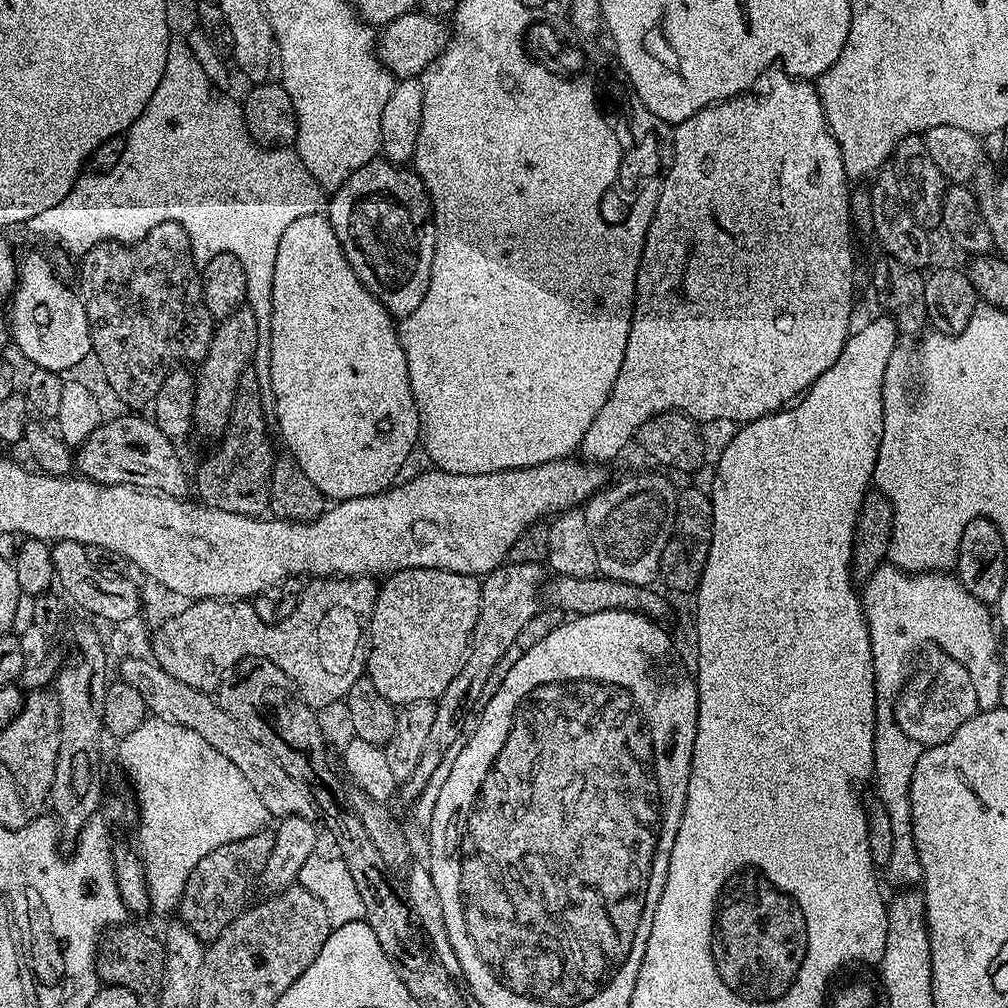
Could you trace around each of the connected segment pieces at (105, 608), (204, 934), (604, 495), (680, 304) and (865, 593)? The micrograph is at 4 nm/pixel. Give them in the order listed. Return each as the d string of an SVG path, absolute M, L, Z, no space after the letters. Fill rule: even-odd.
M61 540L53 543L51 549L56 571L55 583L64 587L63 595L69 601L72 599L82 611L100 620L109 620L112 626L135 621L141 615L141 589L137 581L128 580L127 575L102 574L98 566L90 566L88 548L78 542Z
M261 830L226 846L218 846L218 850L210 850L210 854L194 866L190 878L186 878L186 890L182 890L178 909L179 923L202 941L216 940L218 934L222 934L222 930L226 930L226 926L245 911L244 899L252 887L257 887L260 875L266 870L266 862L270 862L275 841L275 831Z
M659 471L640 472L637 476L624 476L617 484L609 483L594 496L588 497L582 510L586 514L586 526L590 526L590 542L594 542L594 554L598 554L599 575L610 580L631 584L651 585L660 574L662 550L672 533L672 519L676 513L677 485L672 485Z
M780 66L767 68L747 92L731 96L729 100L721 100L719 104L711 104L675 125L671 129L671 142L671 164L659 185L660 196L656 200L656 209L646 230L644 249L640 255L630 338L626 338L622 370L618 370L618 378L602 410L598 410L594 422L590 422L590 430L586 430L578 449L585 461L595 462L600 466L607 465L607 460L614 459L628 443L633 443L634 433L626 430L626 398L622 400L622 378L648 376L648 368L644 368L644 364L692 364L692 368L700 368L700 374L706 378L710 376L716 382L726 384L752 384L752 390L768 390L768 372L772 370L772 412L778 412L803 396L823 372L834 366L850 335L848 323L852 320L852 236L848 233L847 188L850 182L844 175L840 147L828 130L815 83L797 80Z
M885 562L881 564L878 570L874 570L874 574L870 579L863 581L862 584L862 603L864 605L864 617L868 623L868 633L870 634L870 654L872 655L873 666L873 690L876 692L877 697L895 698L899 696L900 691L904 688L906 683L906 671L904 667L908 664L908 659L916 652L916 647L919 644L936 644L935 646L939 651L946 653L950 658L954 658L958 662L962 662L966 666L966 670L970 674L970 682L974 682L974 686L978 690L984 690L984 688L992 688L992 690L998 690L1006 679L1006 672L1000 669L1000 664L996 661L996 636L992 633L992 624L994 628L994 616L990 611L989 605L978 602L978 598L974 598L974 594L970 594L961 586L959 580L955 575L945 574L944 572L903 572L901 568L897 568L895 564L891 562Z

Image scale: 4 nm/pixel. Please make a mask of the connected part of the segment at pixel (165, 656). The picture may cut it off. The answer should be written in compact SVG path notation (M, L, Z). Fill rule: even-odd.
M371 576L347 578L316 578L302 588L294 614L277 624L267 624L258 618L254 606L248 600L197 600L168 621L158 624L156 633L150 636L151 659L170 678L186 682L186 686L199 688L201 692L215 693L220 687L219 674L227 673L241 660L260 656L274 662L292 680L301 700L313 710L328 708L347 697L350 686L358 682L366 672L366 629L374 610L378 584Z

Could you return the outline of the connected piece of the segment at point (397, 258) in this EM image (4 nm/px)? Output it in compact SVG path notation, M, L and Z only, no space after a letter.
M377 158L354 170L340 188L331 193L326 204L326 215L338 242L362 286L382 302L382 306L394 318L403 318L418 310L418 302L428 289L430 266L434 262L436 249L436 226L432 222L432 202L428 191L415 171L407 167L389 164L383 158Z

